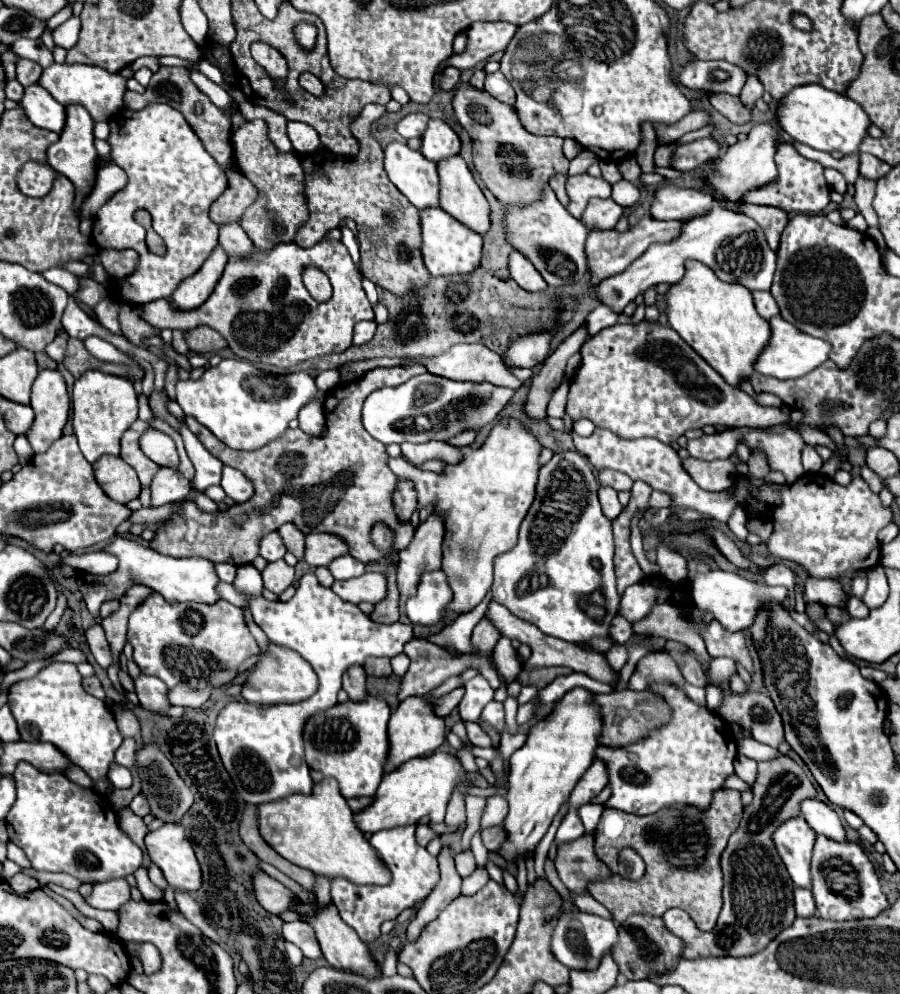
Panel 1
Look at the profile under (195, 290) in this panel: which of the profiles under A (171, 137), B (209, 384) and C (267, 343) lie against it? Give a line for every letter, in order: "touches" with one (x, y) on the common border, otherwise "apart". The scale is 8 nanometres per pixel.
A: touches (194, 273)
B: apart
C: touches (205, 300)

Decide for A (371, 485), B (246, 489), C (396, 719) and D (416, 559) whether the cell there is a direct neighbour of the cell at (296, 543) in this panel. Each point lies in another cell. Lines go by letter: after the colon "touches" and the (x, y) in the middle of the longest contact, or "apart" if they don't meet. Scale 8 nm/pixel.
A: touches (295, 525)
B: apart
C: apart
D: apart

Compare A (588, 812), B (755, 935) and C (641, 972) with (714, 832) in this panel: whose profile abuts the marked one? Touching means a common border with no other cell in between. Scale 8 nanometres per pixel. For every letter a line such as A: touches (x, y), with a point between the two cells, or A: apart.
A: touches (599, 821)
B: touches (722, 886)
C: touches (640, 914)

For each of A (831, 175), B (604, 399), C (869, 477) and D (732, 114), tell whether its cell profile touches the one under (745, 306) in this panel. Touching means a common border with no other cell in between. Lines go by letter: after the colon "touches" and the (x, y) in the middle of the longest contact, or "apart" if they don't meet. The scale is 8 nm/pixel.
A: apart
B: touches (701, 356)
C: apart
D: apart

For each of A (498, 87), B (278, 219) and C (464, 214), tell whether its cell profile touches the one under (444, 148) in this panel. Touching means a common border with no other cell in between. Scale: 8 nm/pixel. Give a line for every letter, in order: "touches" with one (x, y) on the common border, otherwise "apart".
A: apart
B: apart
C: touches (448, 157)

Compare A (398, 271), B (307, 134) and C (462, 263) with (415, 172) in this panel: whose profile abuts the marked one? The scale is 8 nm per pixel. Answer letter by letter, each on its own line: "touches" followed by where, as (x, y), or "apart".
A: touches (395, 185)
B: apart
C: touches (430, 207)

